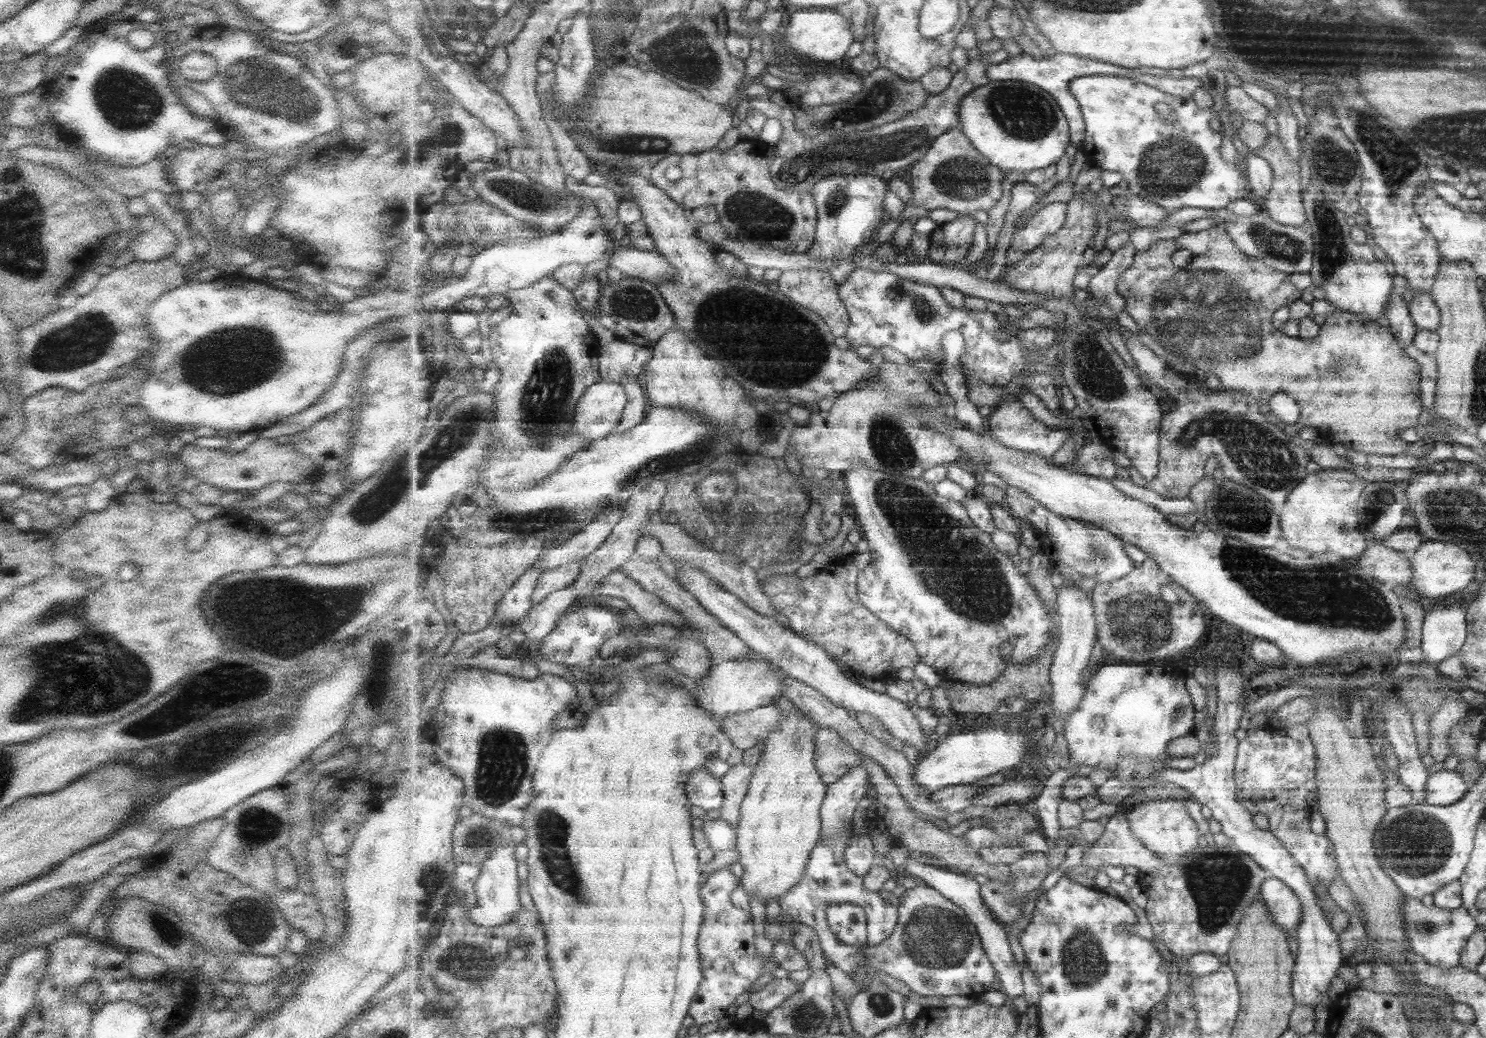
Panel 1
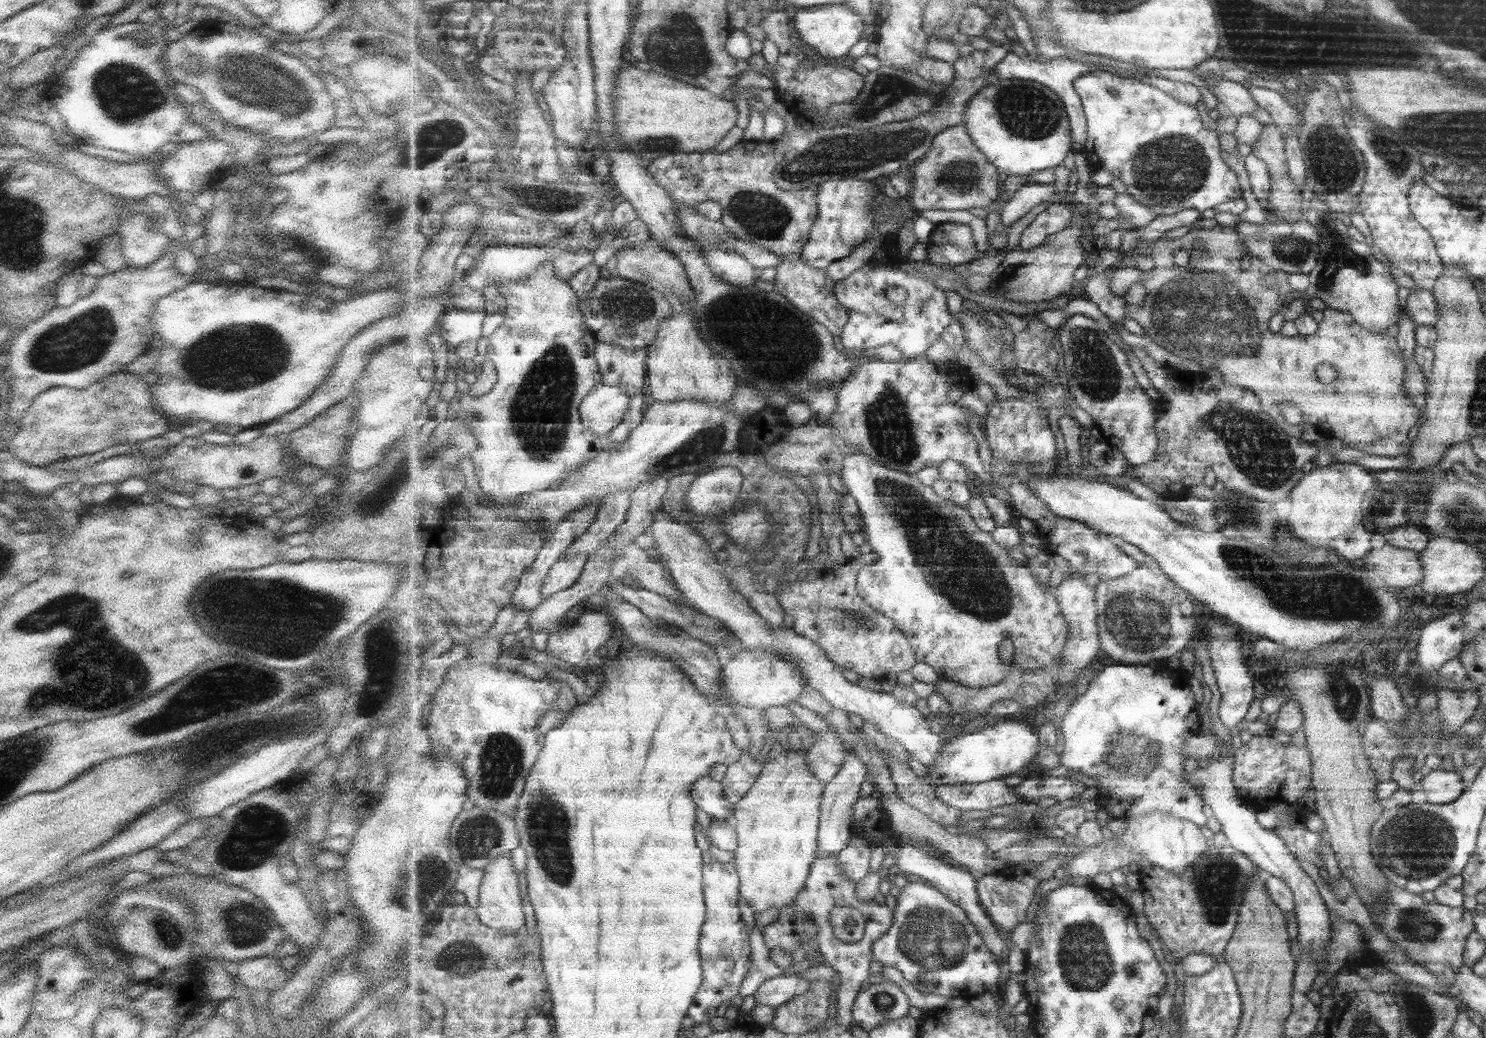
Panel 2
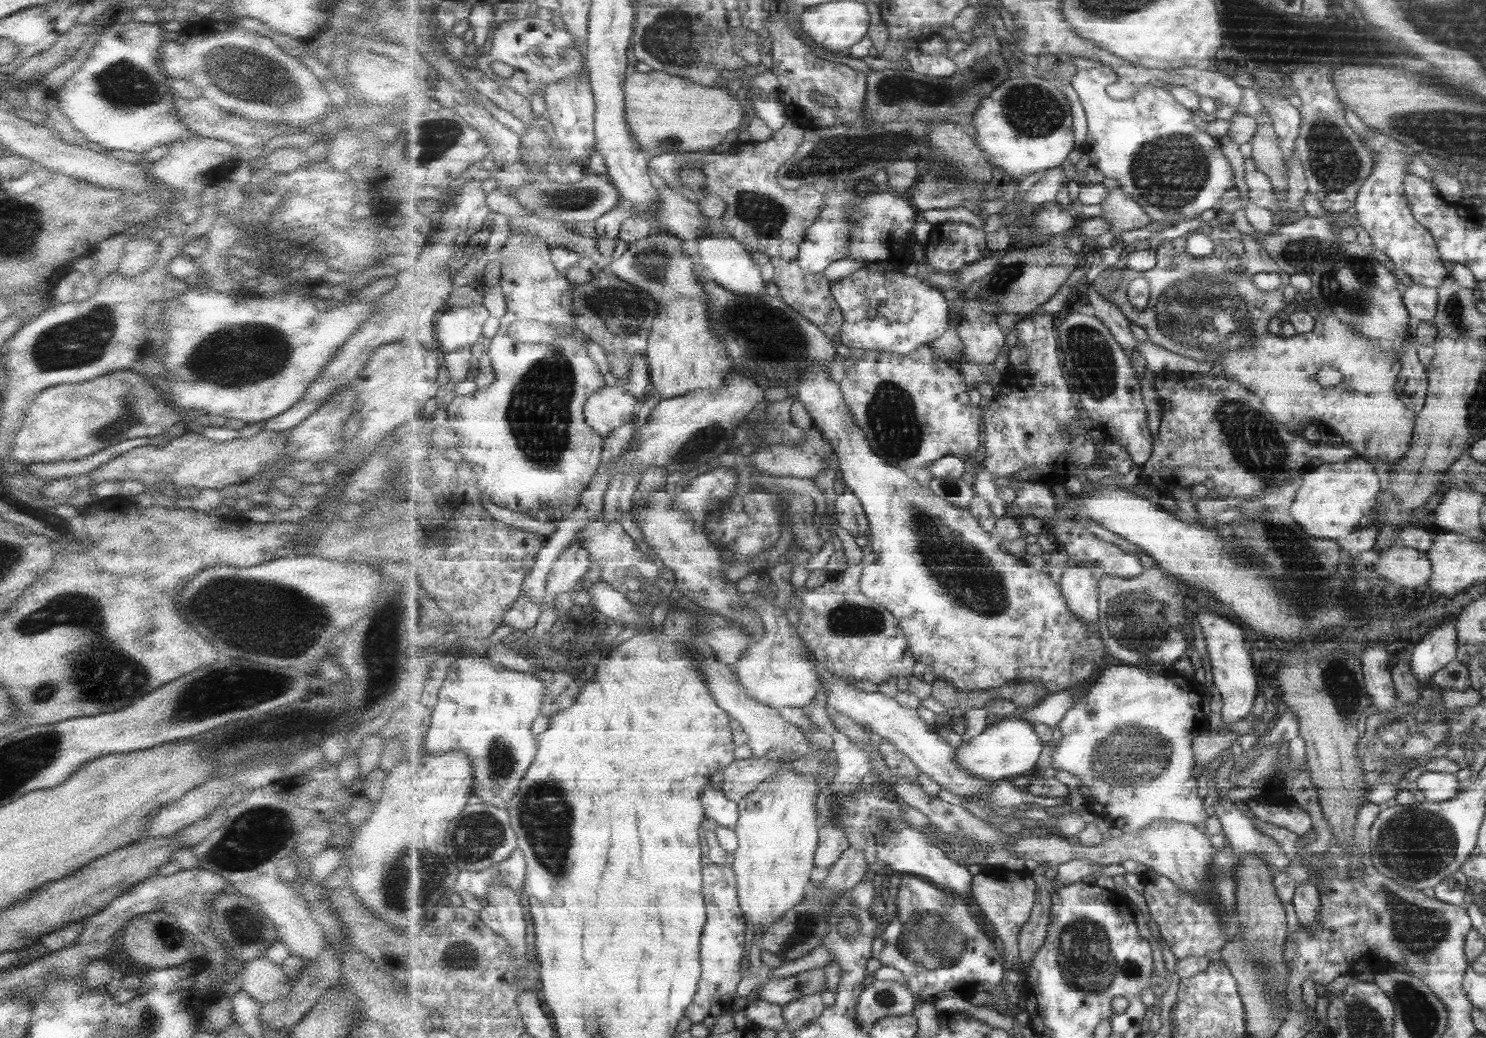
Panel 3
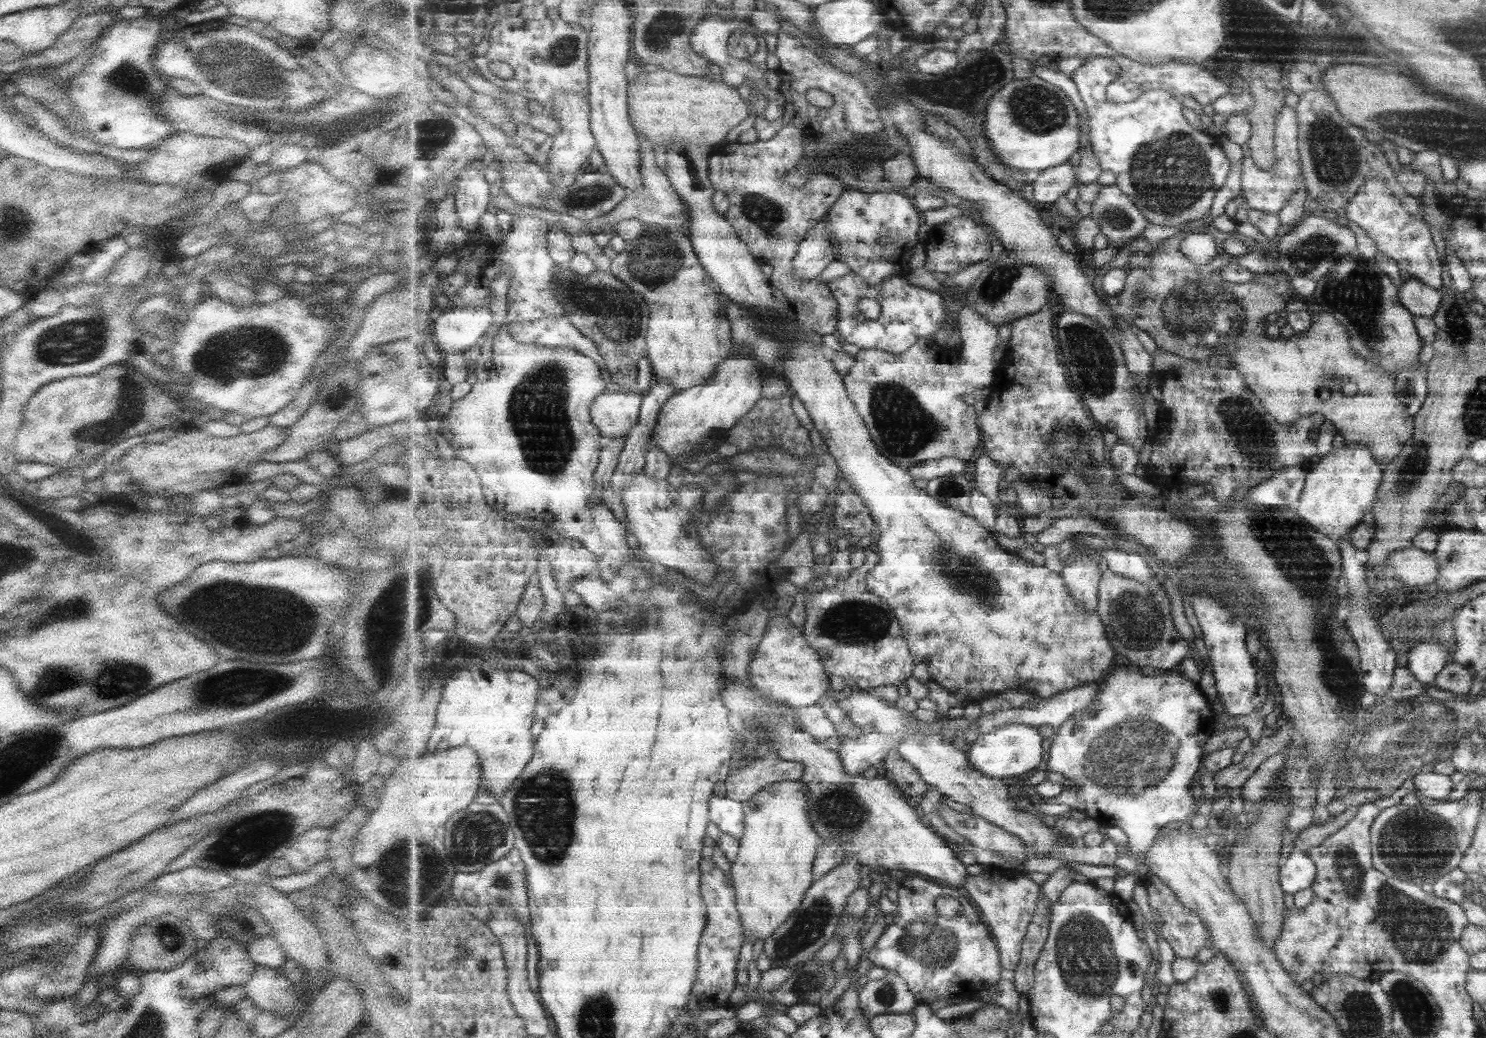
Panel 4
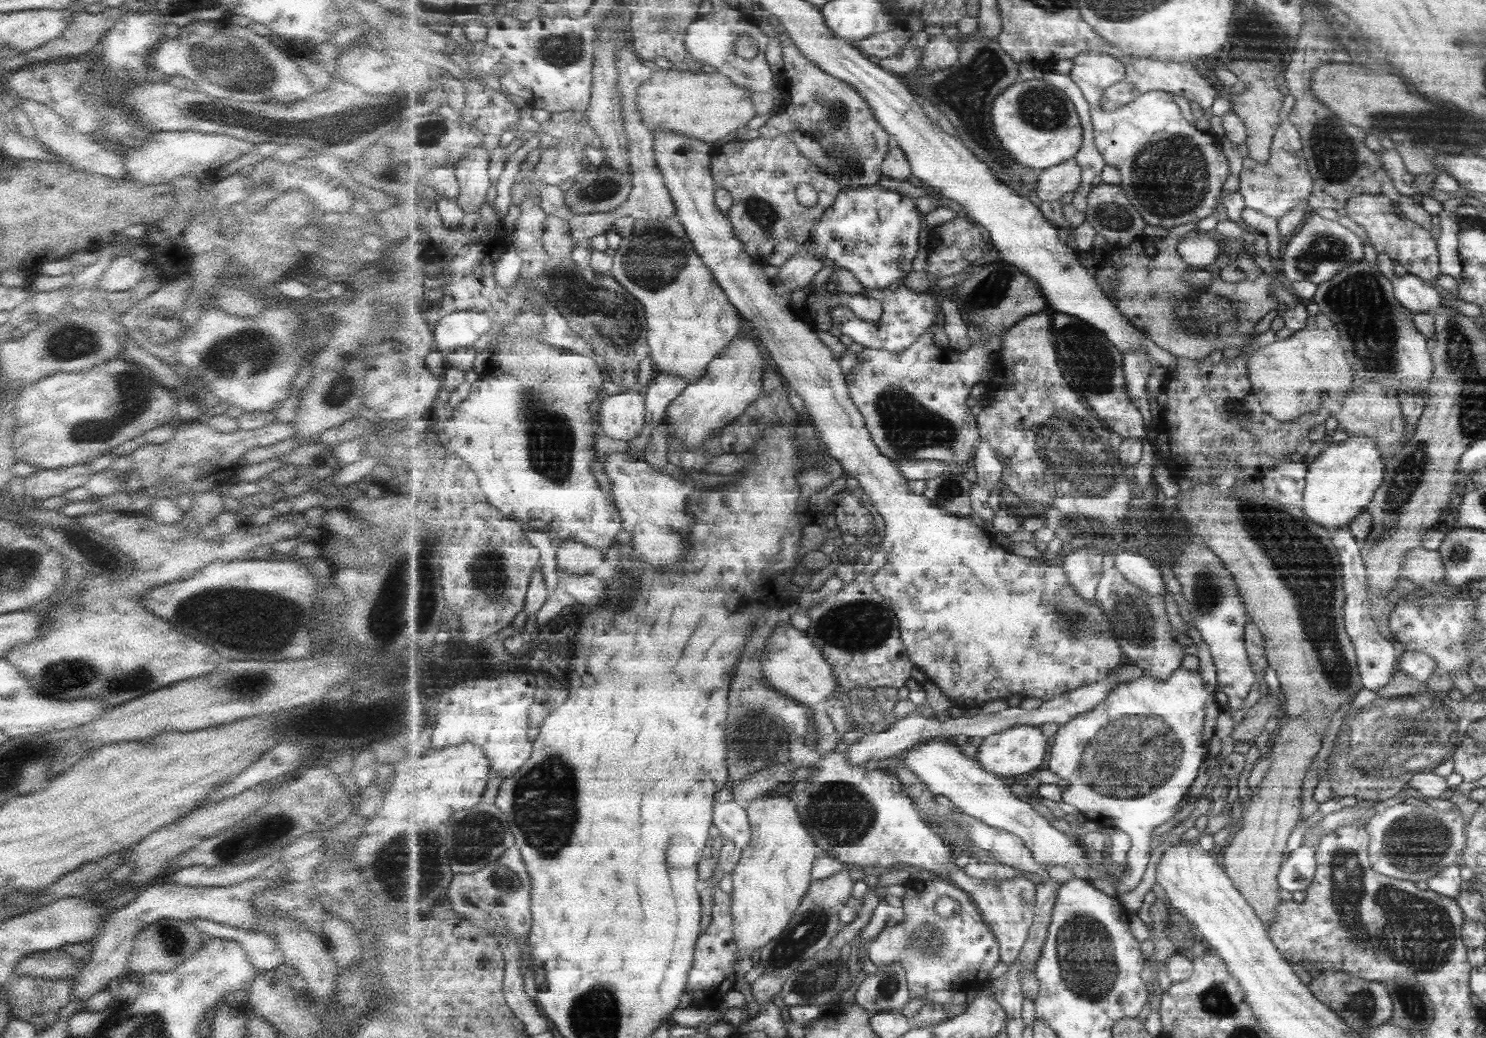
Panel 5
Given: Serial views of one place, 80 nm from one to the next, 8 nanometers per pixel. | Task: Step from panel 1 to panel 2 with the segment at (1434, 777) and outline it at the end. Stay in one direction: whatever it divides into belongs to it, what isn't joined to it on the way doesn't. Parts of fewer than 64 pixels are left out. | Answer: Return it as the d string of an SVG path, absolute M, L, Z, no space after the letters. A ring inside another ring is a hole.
M1437 768L1423 772L1418 788L1423 790L1425 803L1437 805L1454 802L1463 792L1463 785L1456 770L1444 771Z

